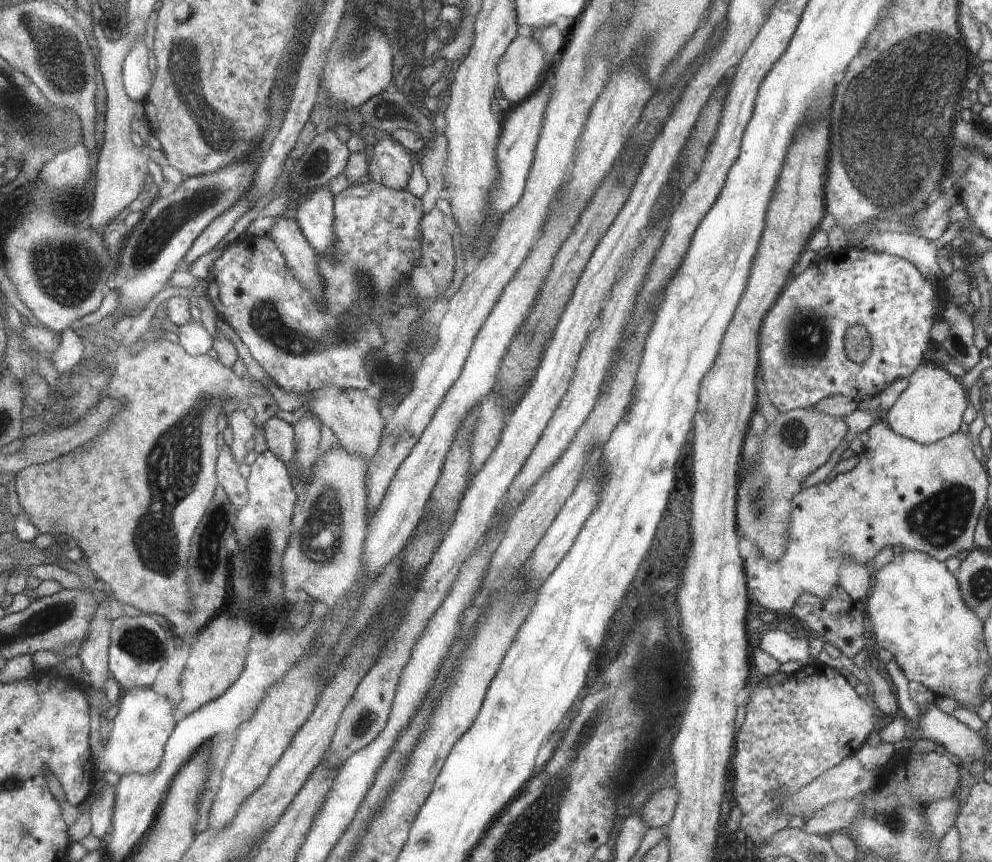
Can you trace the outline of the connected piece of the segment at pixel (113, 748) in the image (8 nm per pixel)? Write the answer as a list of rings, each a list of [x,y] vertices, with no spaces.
[[[138,687],[135,691],[123,693],[120,714],[112,721],[113,731],[105,752],[96,758],[99,770],[116,771],[126,776],[132,773],[149,775],[163,766],[167,755],[167,744],[177,727],[174,711],[177,706],[152,687]]]

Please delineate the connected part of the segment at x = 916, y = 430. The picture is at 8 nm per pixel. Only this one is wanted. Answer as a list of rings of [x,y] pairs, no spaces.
[[[922,362],[908,377],[906,388],[897,396],[892,407],[883,413],[882,419],[900,436],[929,445],[958,431],[967,406],[972,406],[972,392],[963,378],[952,376],[952,372],[940,365]]]

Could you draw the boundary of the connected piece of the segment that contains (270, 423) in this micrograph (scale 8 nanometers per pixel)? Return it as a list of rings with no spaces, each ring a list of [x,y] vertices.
[[[272,417],[263,424],[263,430],[261,436],[266,439],[268,450],[282,458],[288,464],[288,468],[291,468],[289,464],[296,452],[293,424],[281,418]]]

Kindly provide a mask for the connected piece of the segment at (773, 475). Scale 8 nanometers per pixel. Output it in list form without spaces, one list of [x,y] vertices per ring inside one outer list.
[[[792,409],[780,413],[761,436],[757,465],[752,472],[740,471],[738,517],[741,535],[748,544],[758,547],[771,561],[777,561],[787,547],[788,523],[791,521],[791,500],[800,492],[800,484],[830,454],[846,436],[842,418],[816,414],[809,409]]]

